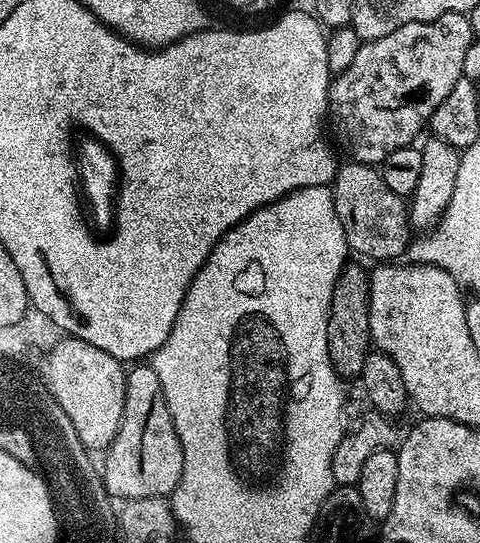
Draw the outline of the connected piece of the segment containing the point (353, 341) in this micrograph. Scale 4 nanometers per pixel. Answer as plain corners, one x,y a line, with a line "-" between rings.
348,264
337,276
331,307
327,313
327,343
329,344
329,360
333,368
344,379
362,375
363,365
367,355
372,353
371,325
369,312
371,311
371,279
368,271
359,266

